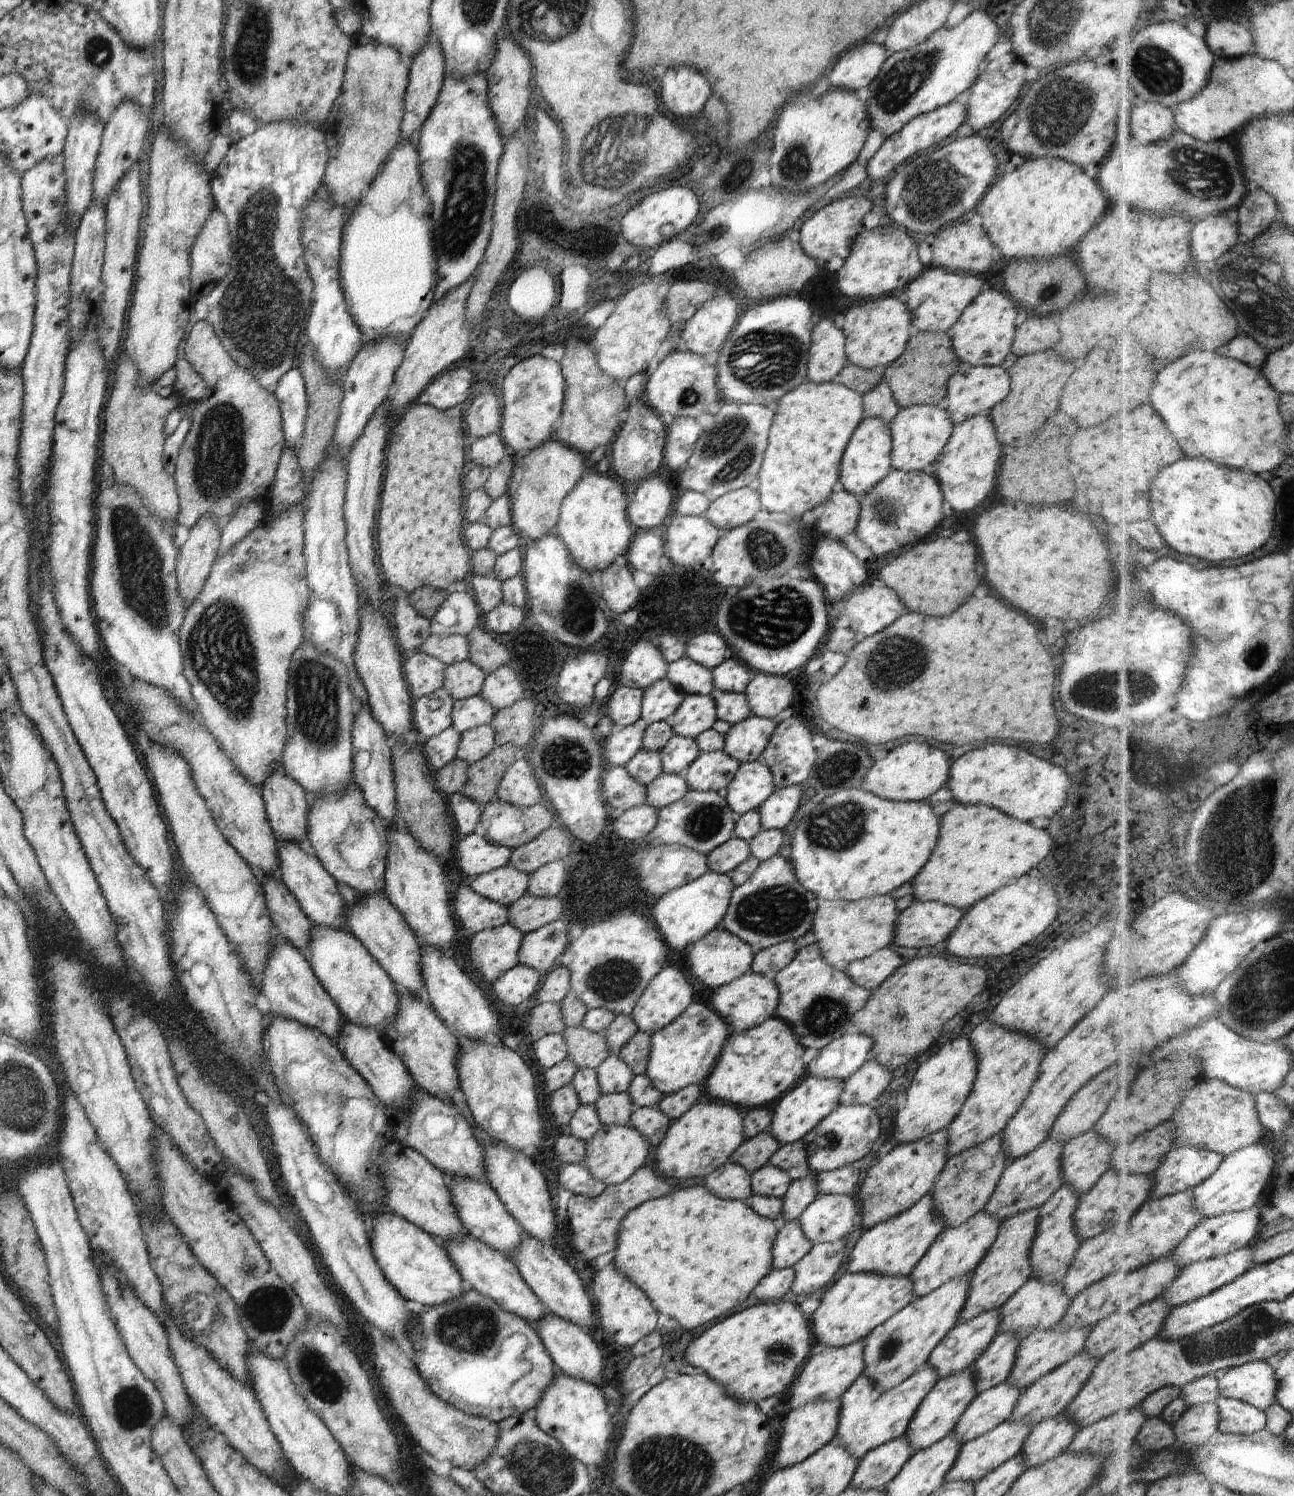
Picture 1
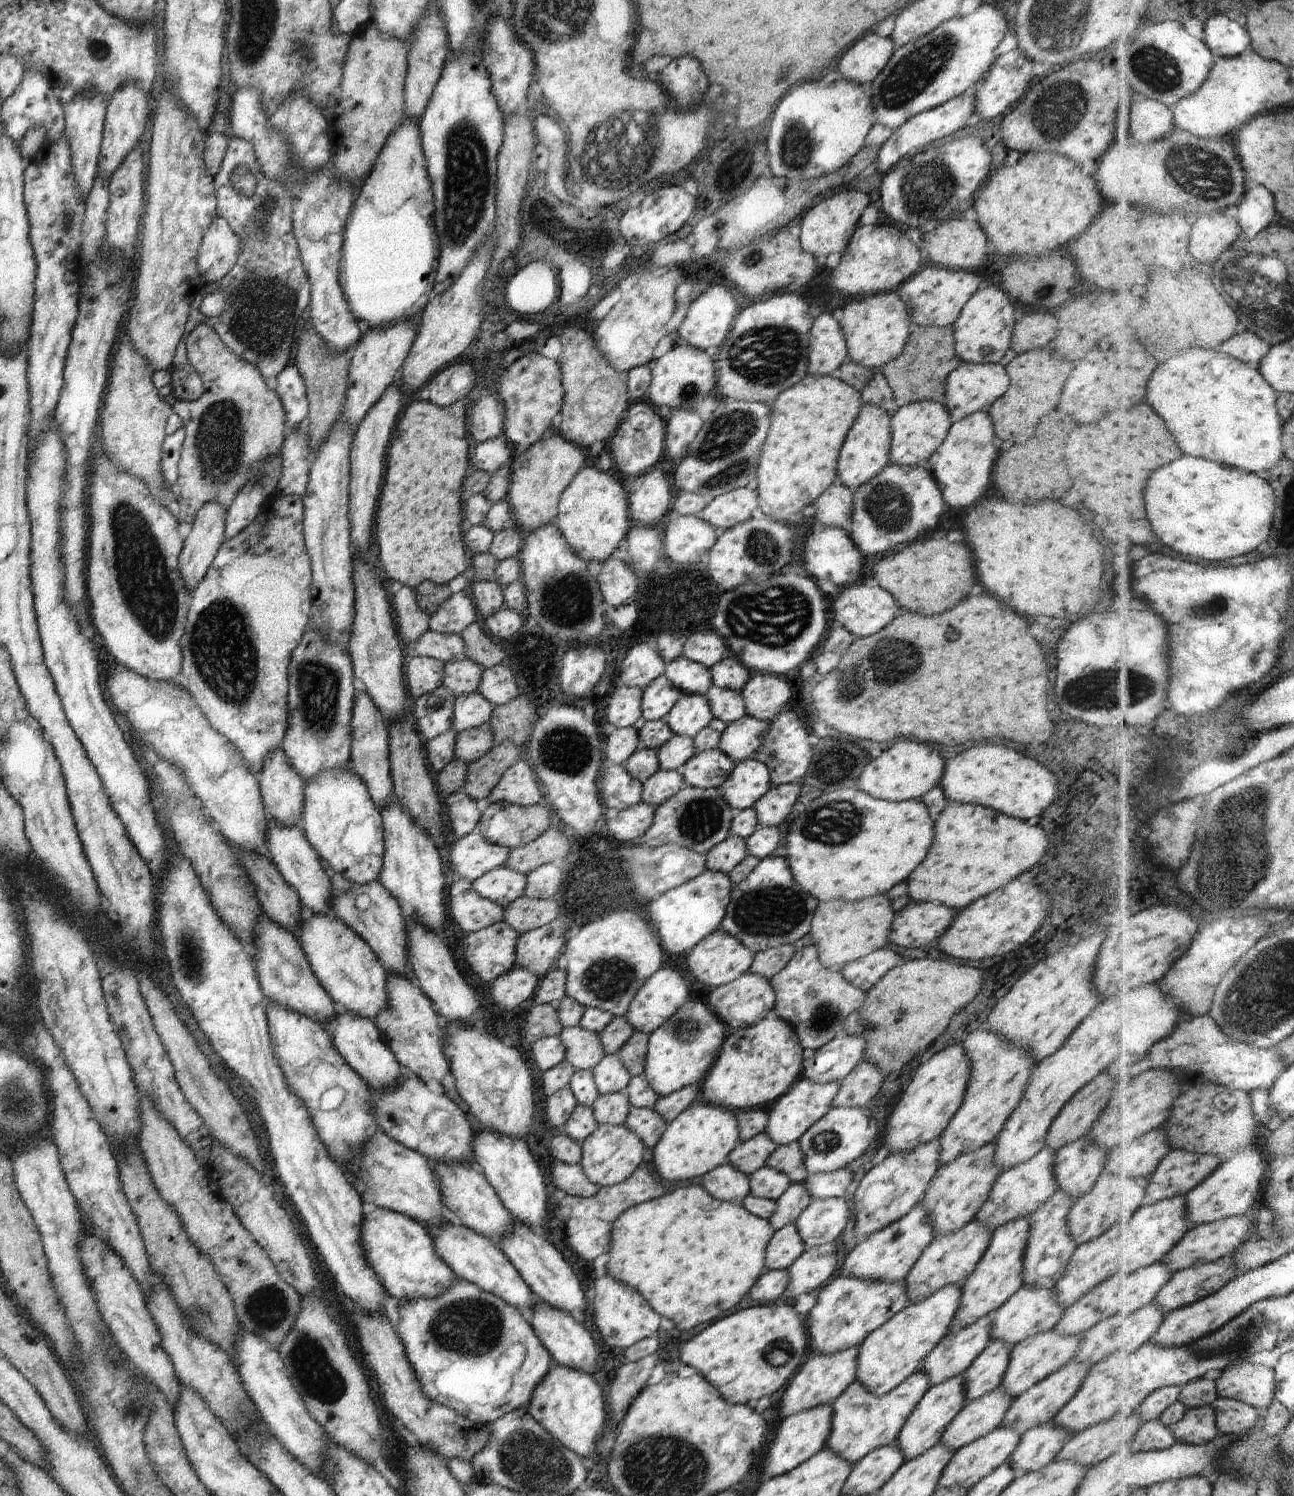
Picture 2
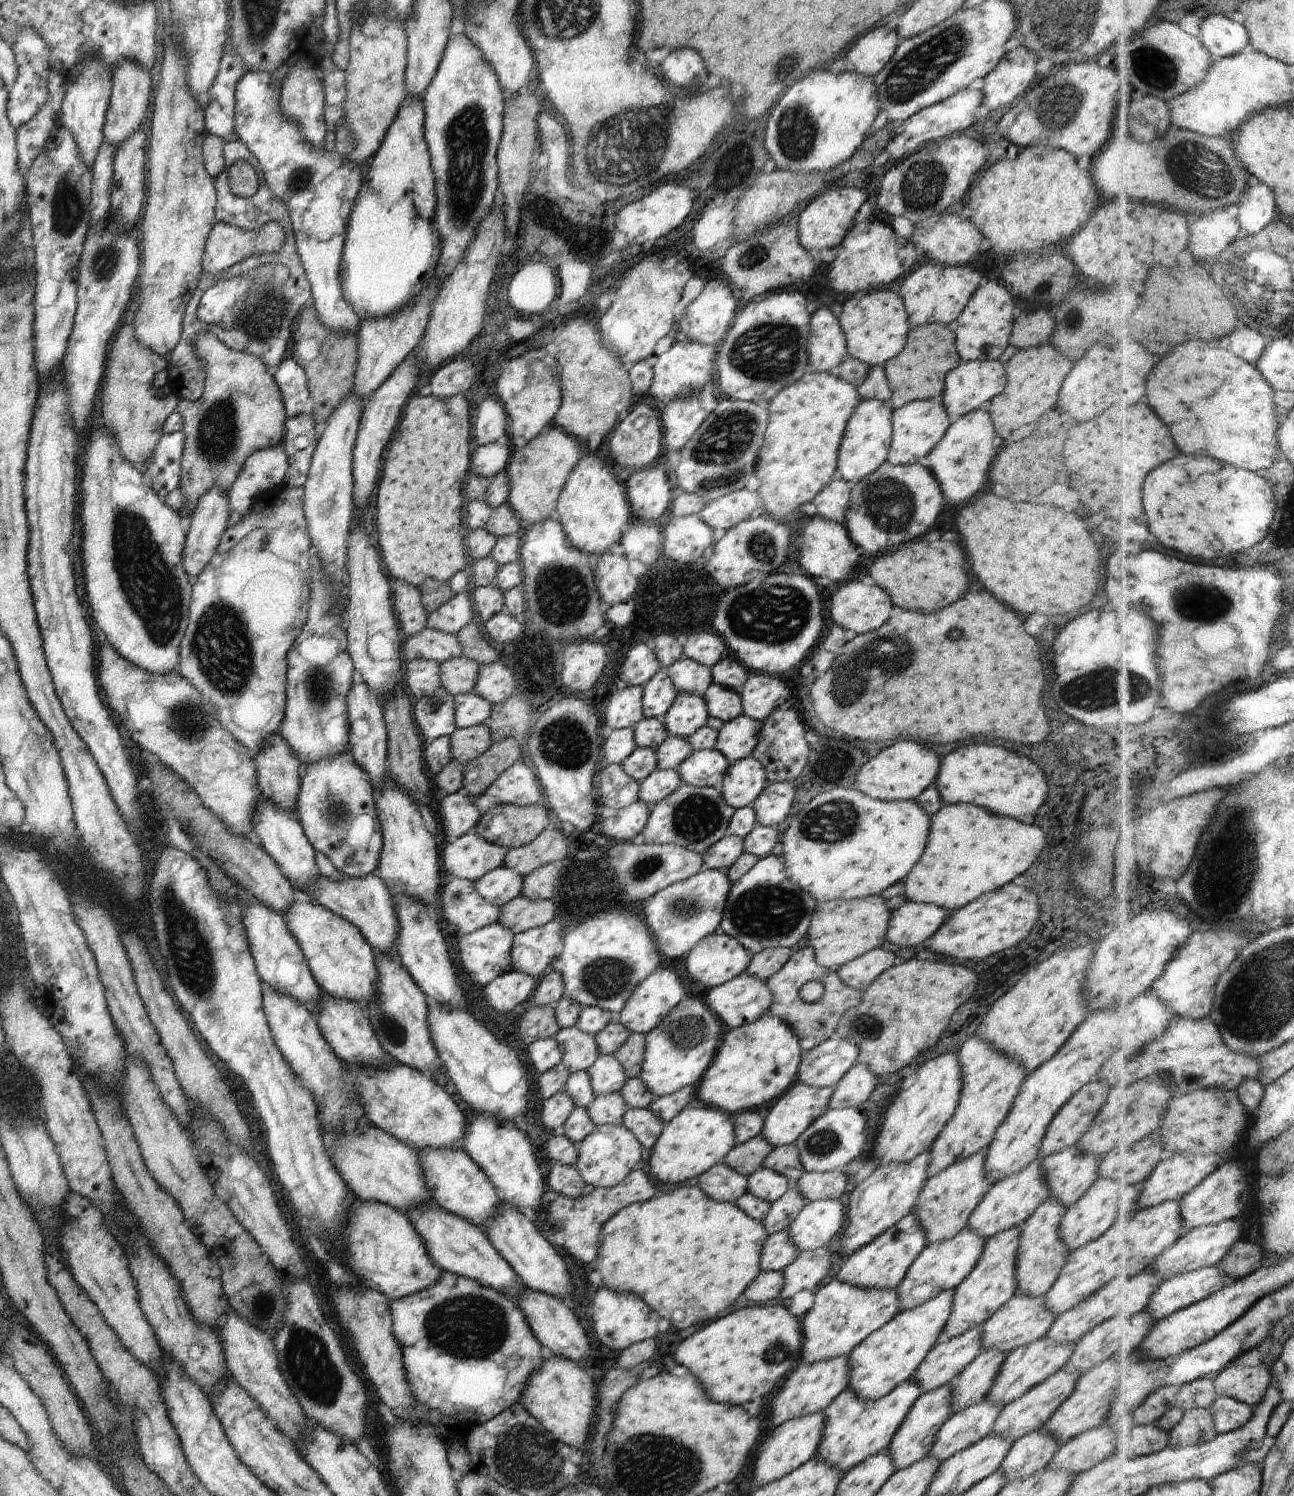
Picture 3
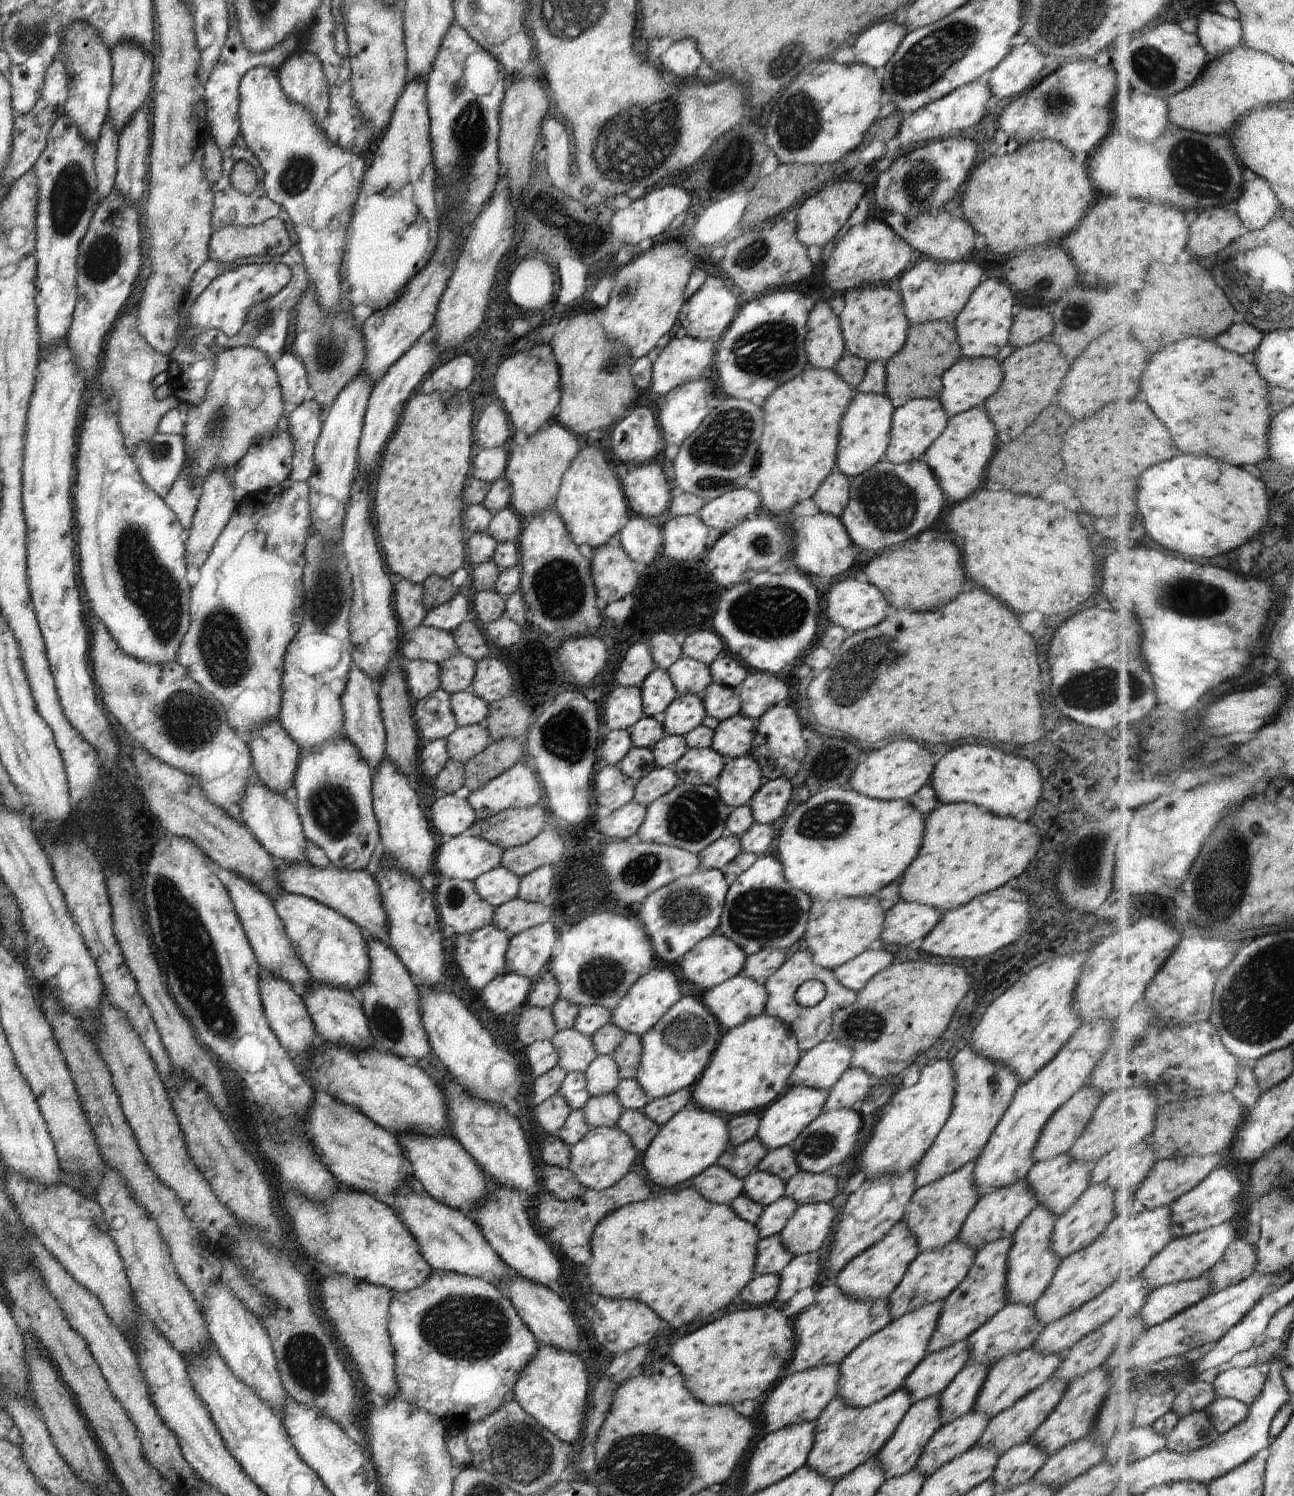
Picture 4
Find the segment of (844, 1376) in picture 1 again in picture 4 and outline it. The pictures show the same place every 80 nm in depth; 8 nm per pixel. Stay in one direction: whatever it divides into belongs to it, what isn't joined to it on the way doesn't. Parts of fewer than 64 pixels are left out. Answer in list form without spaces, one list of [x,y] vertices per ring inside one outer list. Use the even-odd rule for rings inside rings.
[[[824,1365],[802,1372],[784,1374],[768,1394],[764,1394],[764,1432],[773,1433],[791,1424],[815,1421],[826,1405],[837,1396],[839,1365]]]

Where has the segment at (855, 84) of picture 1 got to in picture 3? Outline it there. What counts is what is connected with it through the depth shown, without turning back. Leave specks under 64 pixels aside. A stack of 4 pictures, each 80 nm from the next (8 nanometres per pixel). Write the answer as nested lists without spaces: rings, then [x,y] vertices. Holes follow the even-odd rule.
[[[884,26],[870,30],[866,36],[858,38],[848,52],[847,59],[853,66],[850,70],[871,77],[878,74],[892,60],[899,43],[899,34],[894,30],[888,30]]]

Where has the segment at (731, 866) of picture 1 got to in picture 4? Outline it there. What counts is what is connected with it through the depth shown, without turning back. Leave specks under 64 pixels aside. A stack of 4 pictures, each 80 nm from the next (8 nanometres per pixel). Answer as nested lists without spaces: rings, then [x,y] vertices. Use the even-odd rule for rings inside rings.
[[[736,835],[717,838],[697,855],[700,857],[701,867],[706,869],[721,869],[731,863],[740,854],[741,842]]]

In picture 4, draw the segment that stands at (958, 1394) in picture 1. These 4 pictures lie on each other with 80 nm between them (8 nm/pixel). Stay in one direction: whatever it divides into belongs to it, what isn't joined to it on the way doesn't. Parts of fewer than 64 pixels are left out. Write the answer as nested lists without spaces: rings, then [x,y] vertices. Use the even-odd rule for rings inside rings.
[[[938,1395],[936,1397],[925,1398],[910,1405],[910,1408],[906,1411],[904,1418],[898,1423],[892,1436],[875,1456],[875,1459],[884,1471],[885,1480],[902,1476],[914,1469],[916,1461],[920,1458],[926,1443],[940,1426]]]

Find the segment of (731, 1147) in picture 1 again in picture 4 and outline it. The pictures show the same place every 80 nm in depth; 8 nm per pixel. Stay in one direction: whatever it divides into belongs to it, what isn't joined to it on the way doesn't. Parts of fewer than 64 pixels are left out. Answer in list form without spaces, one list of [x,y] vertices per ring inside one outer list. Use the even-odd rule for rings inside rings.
[[[689,1105],[680,1109],[666,1124],[660,1126],[658,1134],[644,1151],[642,1164],[648,1178],[662,1186],[674,1188],[690,1178],[698,1176],[709,1166],[716,1165],[720,1155],[729,1146],[727,1122],[712,1111]]]

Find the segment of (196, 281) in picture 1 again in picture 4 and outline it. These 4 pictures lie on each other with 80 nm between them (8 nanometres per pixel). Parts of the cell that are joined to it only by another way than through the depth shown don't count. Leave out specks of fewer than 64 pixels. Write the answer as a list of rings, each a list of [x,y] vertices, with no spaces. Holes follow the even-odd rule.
[[[274,217],[251,227],[226,225],[224,228],[212,232],[209,240],[208,256],[210,259],[230,264],[235,260],[244,260],[246,257],[252,255],[262,257],[280,256],[289,251],[290,245],[291,242],[285,223]]]

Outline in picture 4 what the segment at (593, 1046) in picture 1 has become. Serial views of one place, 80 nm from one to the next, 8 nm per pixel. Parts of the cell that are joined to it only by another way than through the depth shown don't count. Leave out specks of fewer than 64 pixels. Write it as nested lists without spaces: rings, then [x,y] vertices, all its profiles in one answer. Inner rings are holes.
[[[574,1028],[557,1031],[549,1041],[556,1049],[557,1065],[567,1073],[584,1073],[592,1060],[597,1057],[591,1037]]]

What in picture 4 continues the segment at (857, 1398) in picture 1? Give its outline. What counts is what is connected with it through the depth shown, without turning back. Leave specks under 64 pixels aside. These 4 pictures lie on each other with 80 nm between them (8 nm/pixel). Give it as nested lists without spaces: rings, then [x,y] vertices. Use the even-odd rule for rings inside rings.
[[[904,1388],[863,1409],[849,1407],[838,1397],[832,1399],[815,1420],[814,1444],[808,1453],[805,1466],[816,1469],[828,1480],[840,1480],[855,1468],[875,1458],[904,1418],[910,1405],[911,1396]],[[850,1422],[854,1424],[854,1432],[843,1436],[846,1424]]]

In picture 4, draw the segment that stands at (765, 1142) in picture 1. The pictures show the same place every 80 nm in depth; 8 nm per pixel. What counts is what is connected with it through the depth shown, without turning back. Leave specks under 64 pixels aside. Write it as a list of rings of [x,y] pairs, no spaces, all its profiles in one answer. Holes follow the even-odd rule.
[[[754,1138],[738,1146],[729,1145],[718,1158],[717,1164],[743,1179],[756,1170],[756,1164],[766,1156],[767,1152],[768,1149],[762,1142]]]

